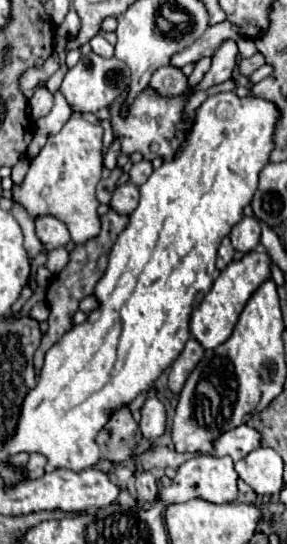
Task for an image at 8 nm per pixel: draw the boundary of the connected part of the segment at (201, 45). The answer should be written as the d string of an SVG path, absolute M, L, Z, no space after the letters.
M222 21L222 23L210 25L206 29L206 33L192 47L184 49L184 53L176 53L176 57L172 57L170 63L176 65L176 67L184 67L186 63L196 63L202 57L214 55L214 51L228 39L232 39L232 41L242 39L242 33L240 33L238 25L234 25L230 21Z

